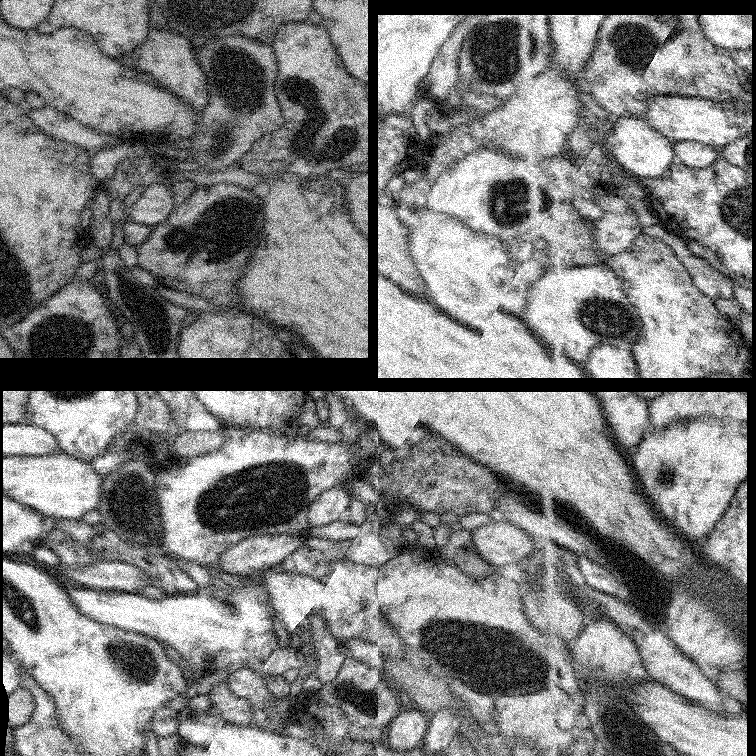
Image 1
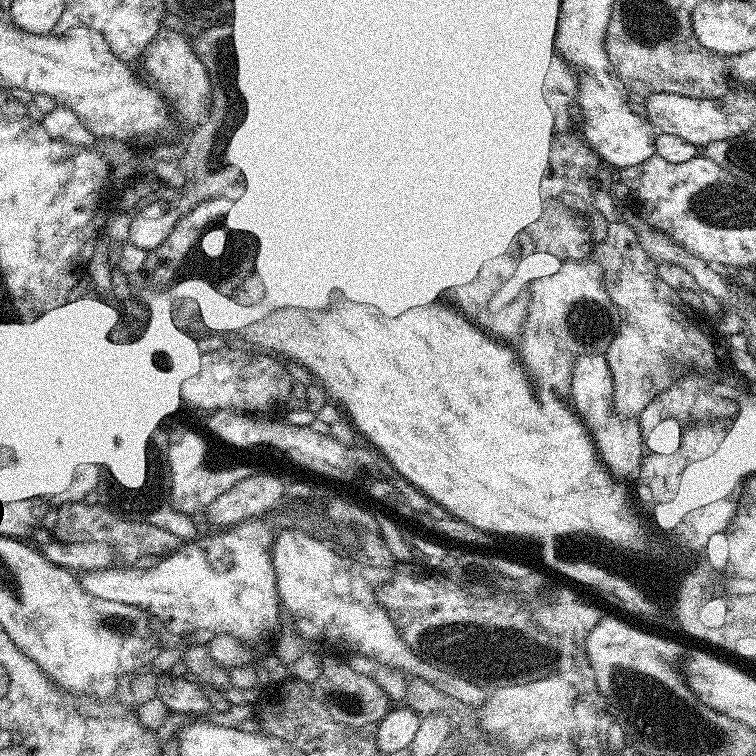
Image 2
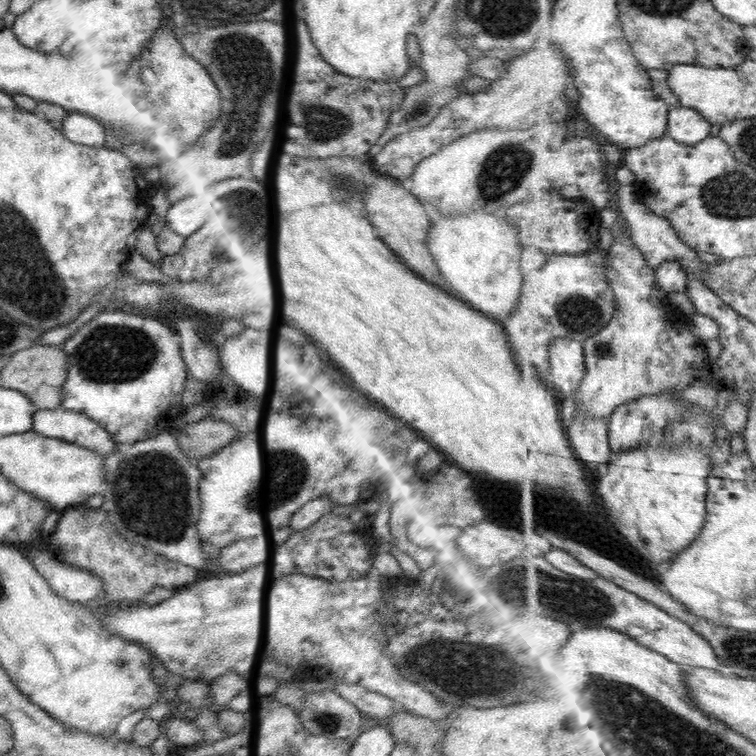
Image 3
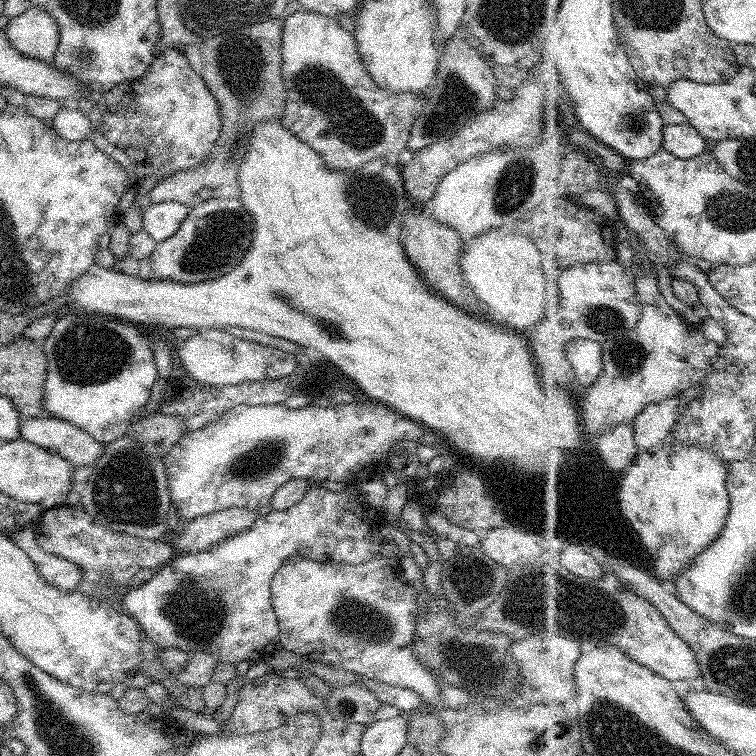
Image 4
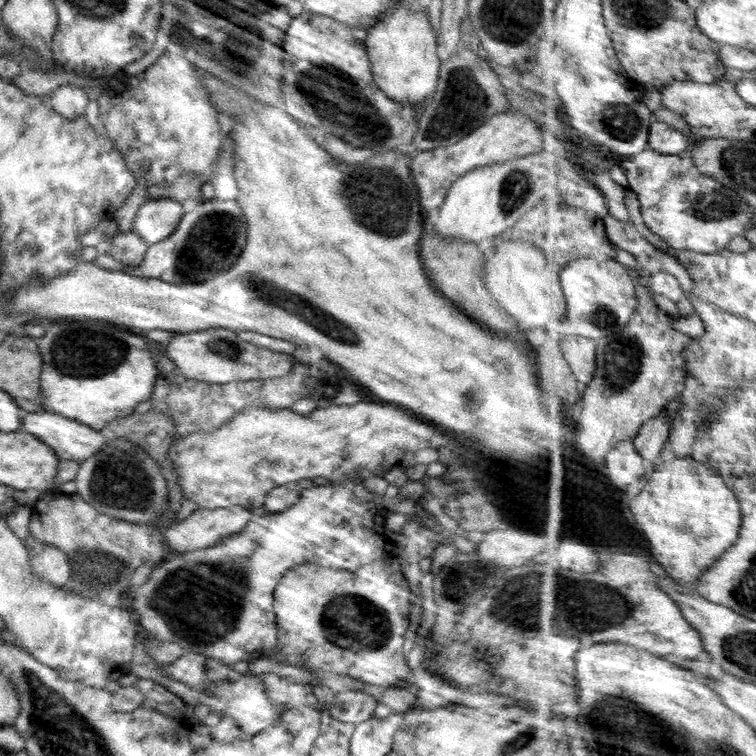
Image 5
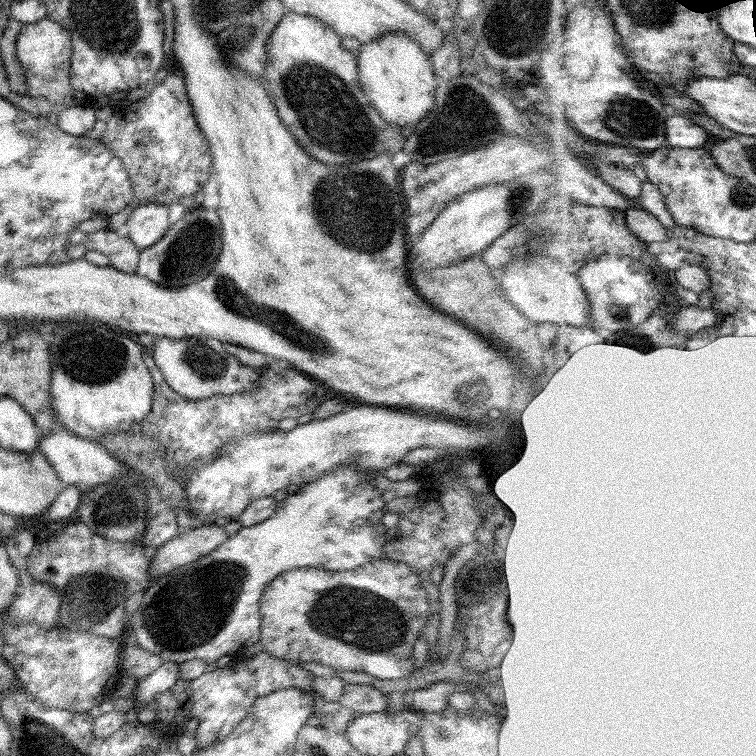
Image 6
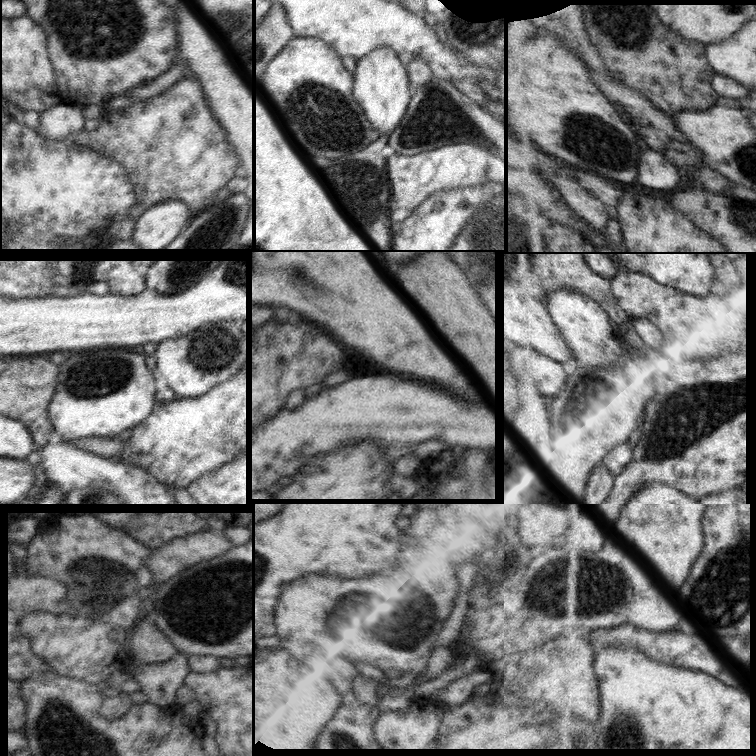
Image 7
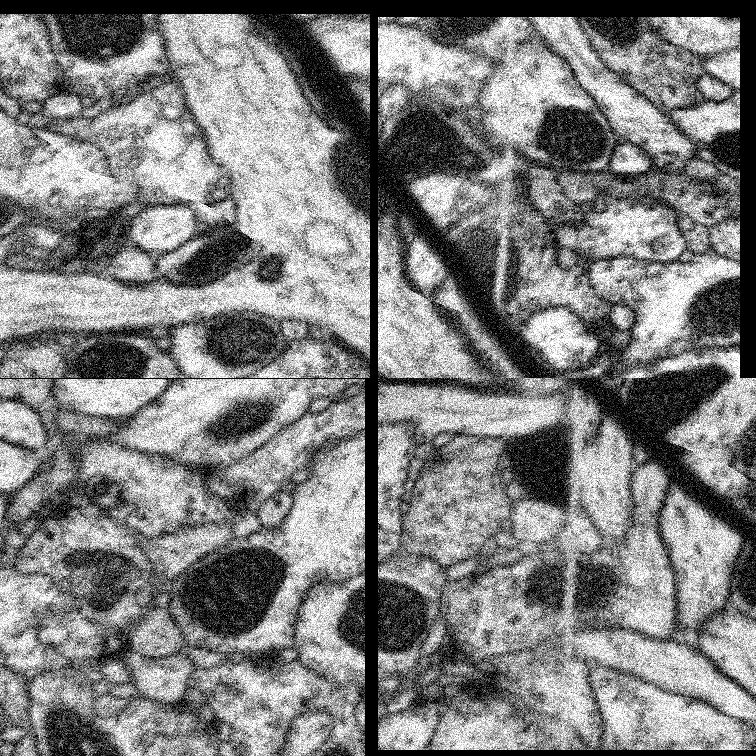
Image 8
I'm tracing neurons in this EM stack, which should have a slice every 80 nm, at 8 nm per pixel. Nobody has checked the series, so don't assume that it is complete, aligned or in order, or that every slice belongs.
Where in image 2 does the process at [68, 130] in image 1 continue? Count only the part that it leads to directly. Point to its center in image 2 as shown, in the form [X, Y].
[63, 124]

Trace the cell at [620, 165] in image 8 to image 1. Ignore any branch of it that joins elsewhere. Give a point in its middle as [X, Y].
[695, 154]

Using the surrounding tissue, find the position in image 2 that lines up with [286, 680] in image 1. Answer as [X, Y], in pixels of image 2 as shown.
[258, 672]

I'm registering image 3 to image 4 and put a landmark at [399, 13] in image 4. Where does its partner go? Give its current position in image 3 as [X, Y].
[363, 9]

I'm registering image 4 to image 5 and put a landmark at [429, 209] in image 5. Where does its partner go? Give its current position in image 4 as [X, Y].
[419, 207]

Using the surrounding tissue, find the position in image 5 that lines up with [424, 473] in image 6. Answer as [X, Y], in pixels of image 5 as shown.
[421, 475]

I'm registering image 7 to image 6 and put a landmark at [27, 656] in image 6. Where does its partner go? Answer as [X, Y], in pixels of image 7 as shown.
[39, 632]

